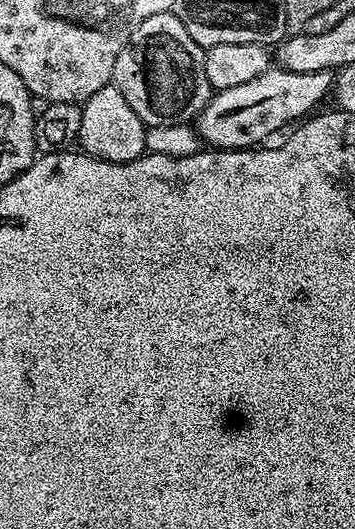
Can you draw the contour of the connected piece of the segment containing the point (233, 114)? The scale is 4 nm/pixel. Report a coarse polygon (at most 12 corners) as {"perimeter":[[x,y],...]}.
{"perimeter":[[269,68],[215,91],[194,129],[218,150],[256,148],[311,115],[331,70]]}

